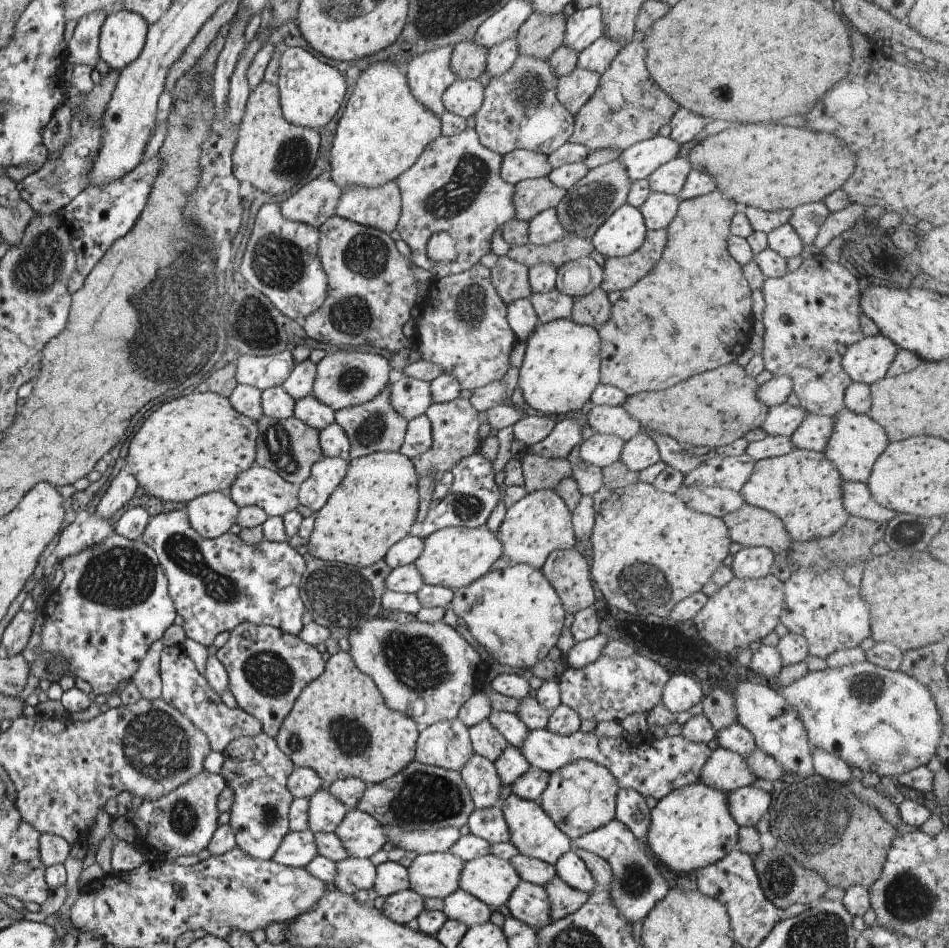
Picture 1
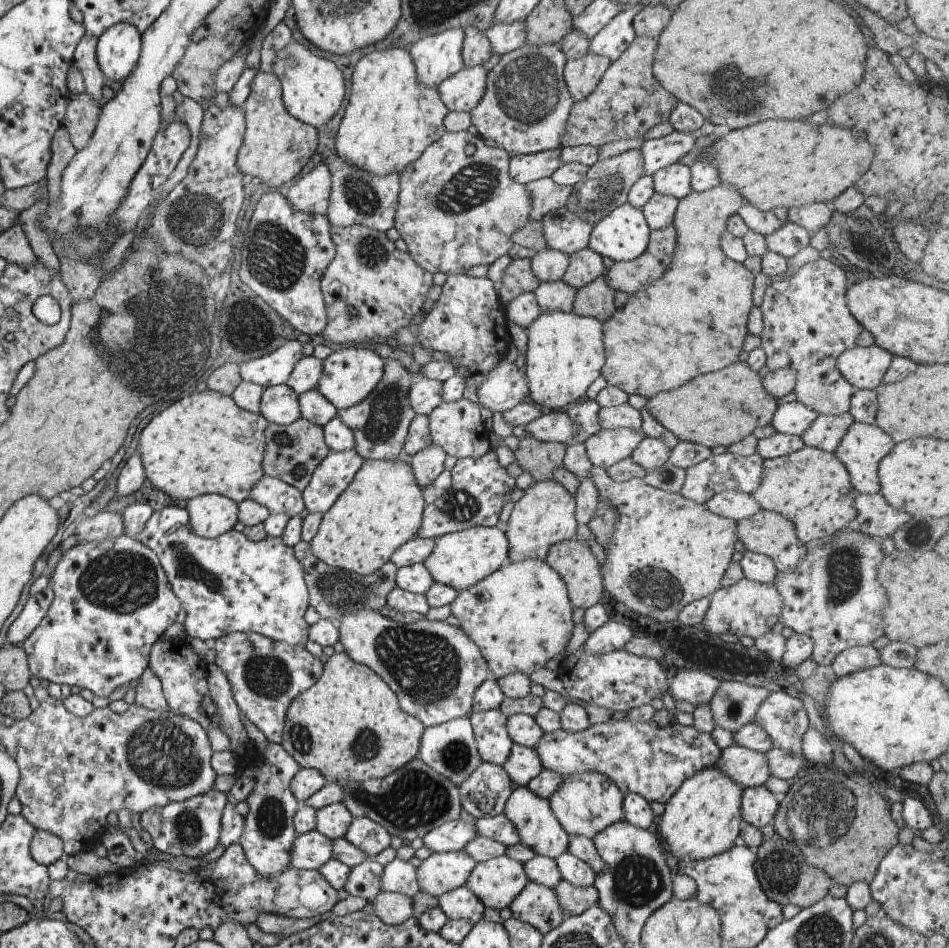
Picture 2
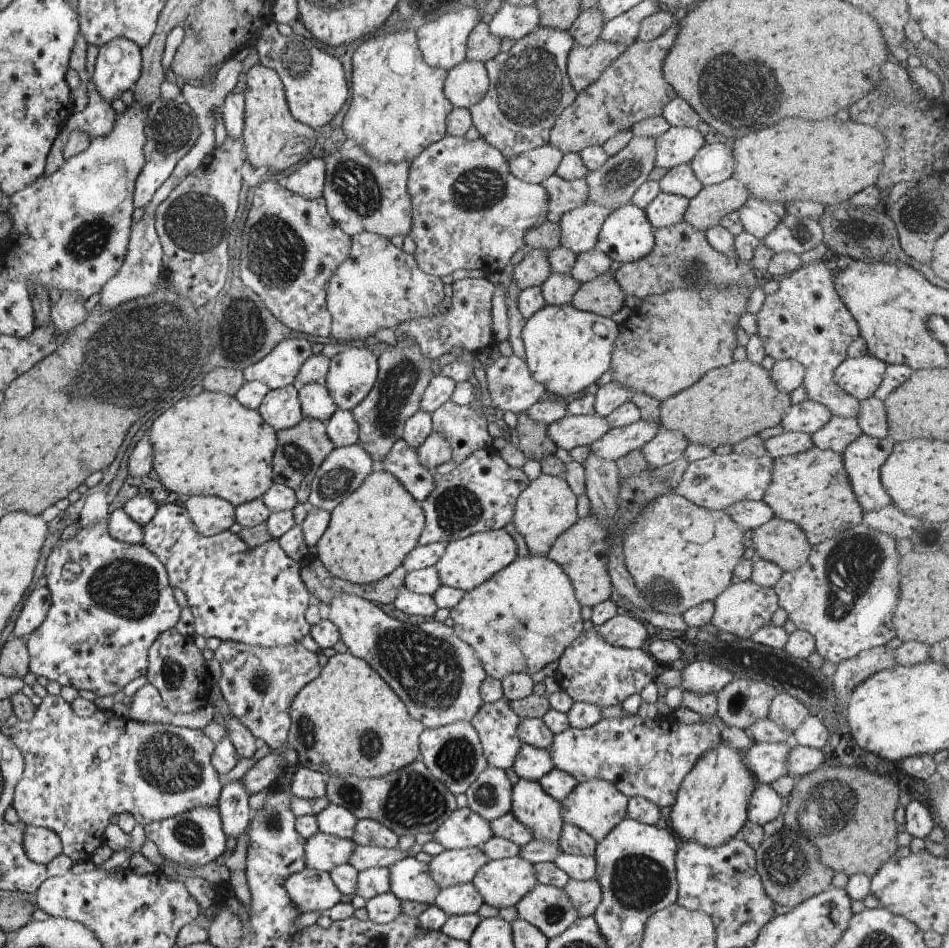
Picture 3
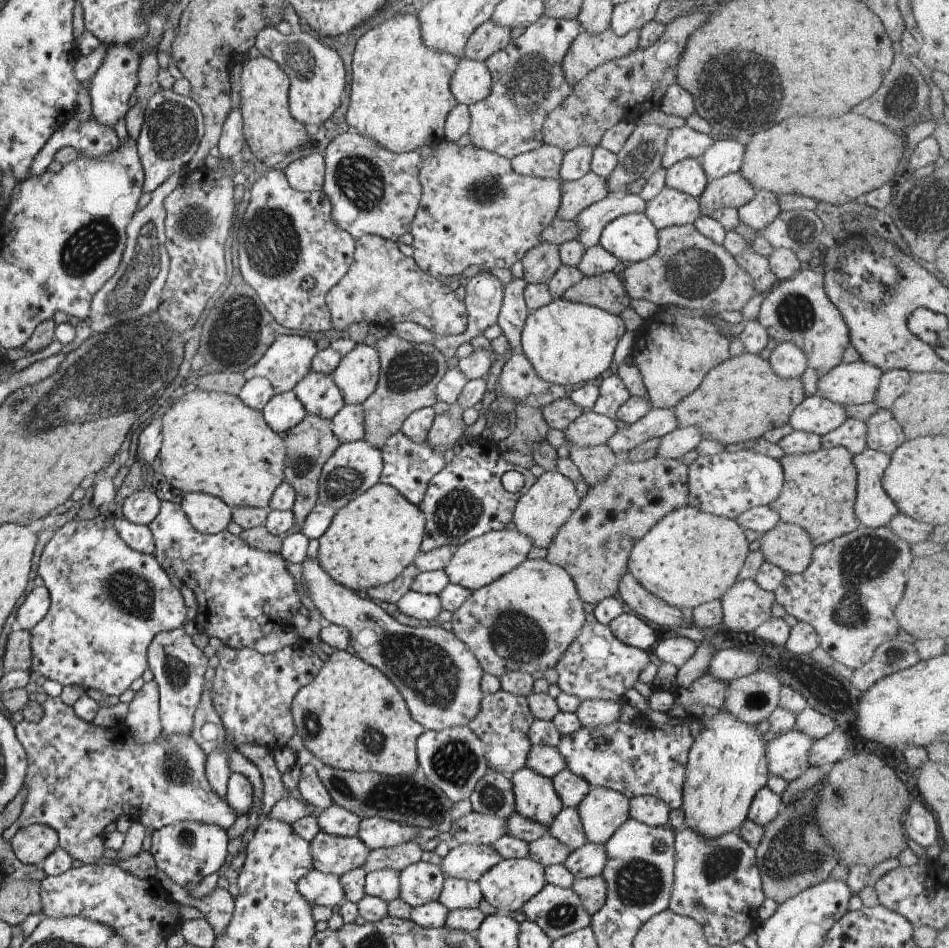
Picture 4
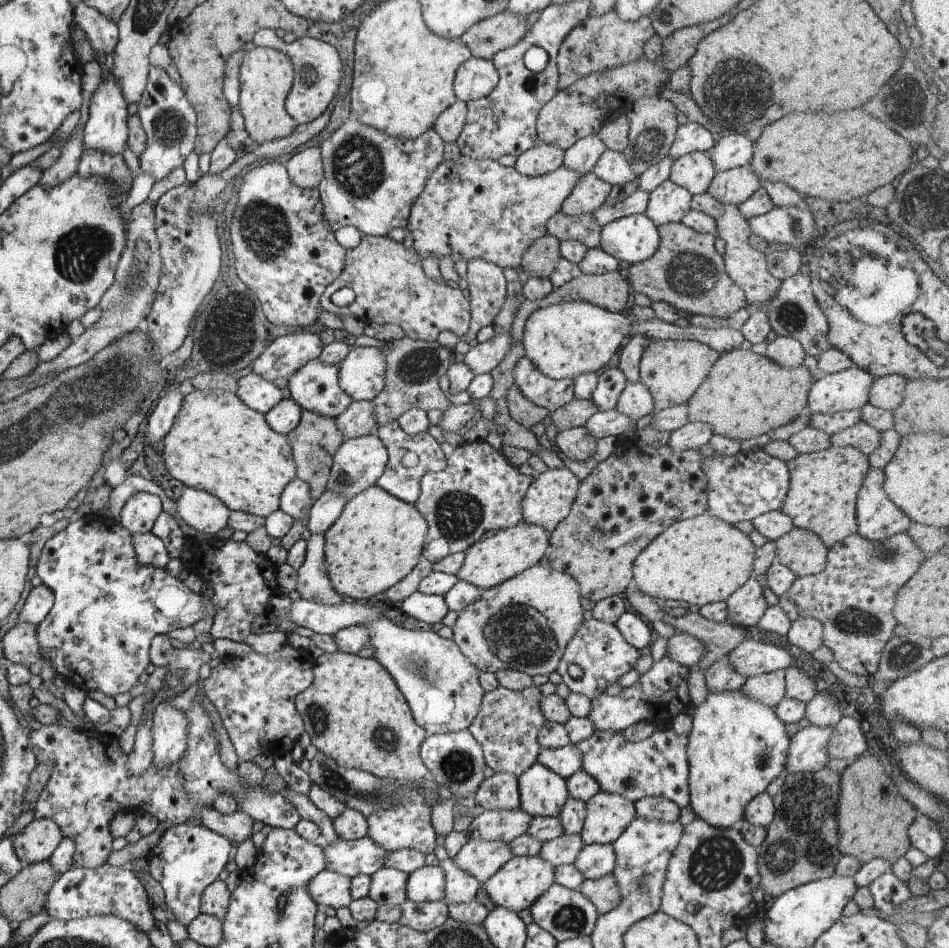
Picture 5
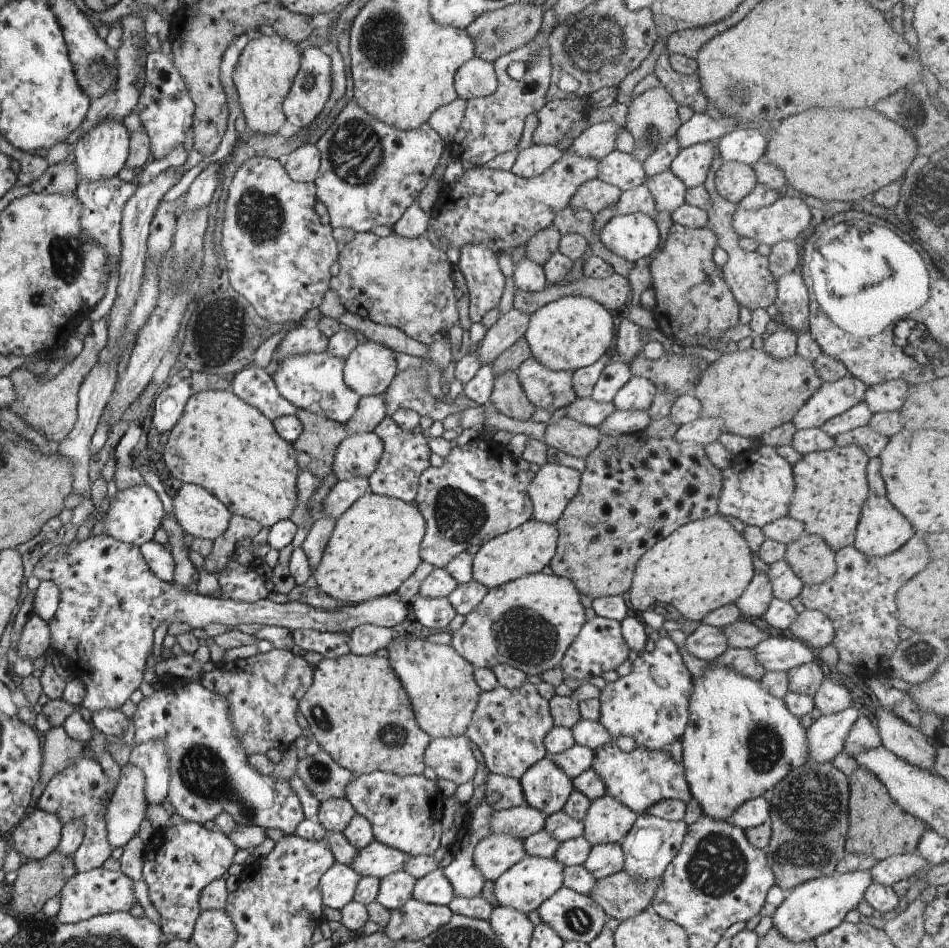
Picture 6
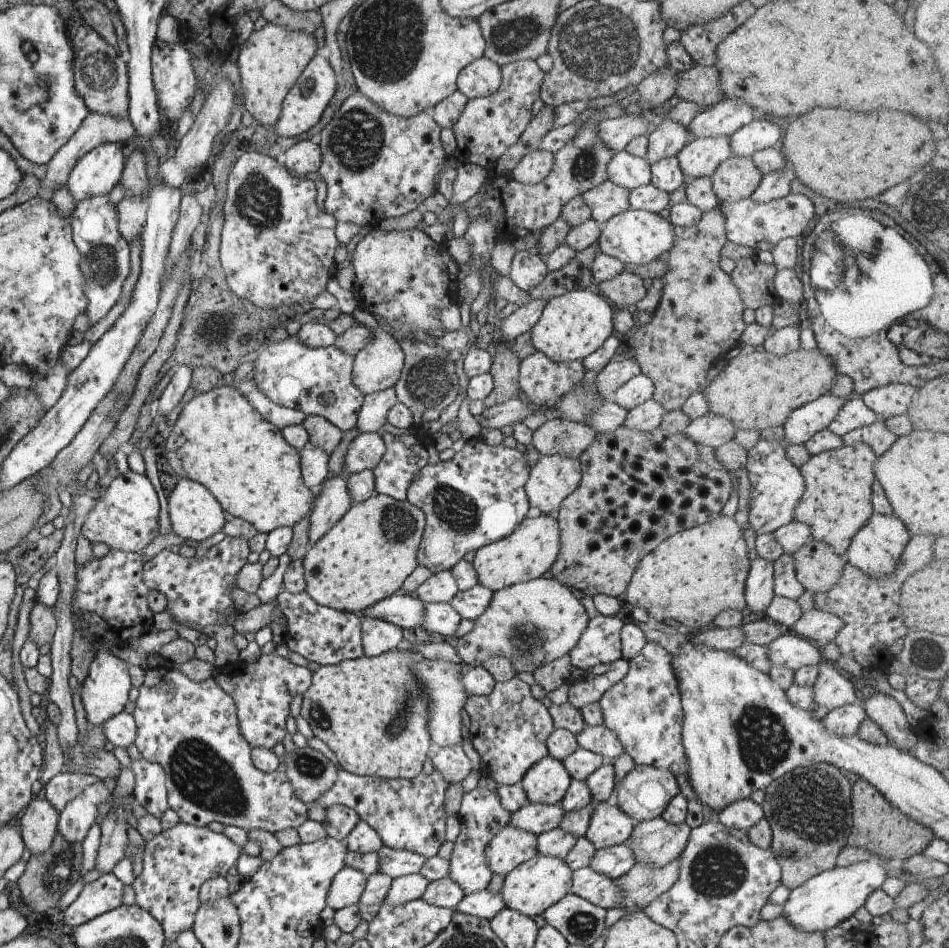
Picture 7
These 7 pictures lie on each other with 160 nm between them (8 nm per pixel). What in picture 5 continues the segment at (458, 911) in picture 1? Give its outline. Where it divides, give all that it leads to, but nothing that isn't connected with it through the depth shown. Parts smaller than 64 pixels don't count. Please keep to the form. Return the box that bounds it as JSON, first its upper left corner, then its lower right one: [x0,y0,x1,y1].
[441,857,482,905]

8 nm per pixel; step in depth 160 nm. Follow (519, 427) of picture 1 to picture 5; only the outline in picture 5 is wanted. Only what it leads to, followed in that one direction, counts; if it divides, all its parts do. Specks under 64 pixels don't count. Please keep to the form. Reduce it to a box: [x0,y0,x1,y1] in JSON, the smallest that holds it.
[584,409,634,440]

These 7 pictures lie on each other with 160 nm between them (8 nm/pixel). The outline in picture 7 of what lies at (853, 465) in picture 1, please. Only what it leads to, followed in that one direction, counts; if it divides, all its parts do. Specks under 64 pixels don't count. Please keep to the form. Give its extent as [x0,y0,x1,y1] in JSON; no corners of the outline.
[845,512,911,578]

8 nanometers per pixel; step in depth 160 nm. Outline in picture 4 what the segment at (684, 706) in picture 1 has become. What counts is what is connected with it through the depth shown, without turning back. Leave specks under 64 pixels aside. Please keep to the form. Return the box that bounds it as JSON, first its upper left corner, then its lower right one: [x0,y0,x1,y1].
[704,648,760,683]

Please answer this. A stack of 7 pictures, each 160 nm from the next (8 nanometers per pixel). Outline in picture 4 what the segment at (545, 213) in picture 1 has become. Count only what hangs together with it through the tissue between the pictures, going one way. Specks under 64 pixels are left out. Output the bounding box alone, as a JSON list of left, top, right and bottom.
[574,192,645,249]

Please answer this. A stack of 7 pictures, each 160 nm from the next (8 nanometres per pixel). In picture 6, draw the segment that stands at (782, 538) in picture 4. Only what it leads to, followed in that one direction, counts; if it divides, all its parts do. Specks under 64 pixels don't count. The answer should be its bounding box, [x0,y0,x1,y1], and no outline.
[784,532,837,586]

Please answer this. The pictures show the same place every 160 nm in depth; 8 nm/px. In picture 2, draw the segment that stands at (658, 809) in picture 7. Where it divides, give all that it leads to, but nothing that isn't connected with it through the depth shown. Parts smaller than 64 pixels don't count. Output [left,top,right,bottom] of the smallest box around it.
[534,719,721,804]

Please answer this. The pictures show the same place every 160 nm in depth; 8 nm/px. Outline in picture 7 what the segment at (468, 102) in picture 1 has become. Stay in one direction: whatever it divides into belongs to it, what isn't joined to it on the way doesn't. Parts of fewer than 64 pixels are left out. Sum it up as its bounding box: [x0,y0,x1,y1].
[457,57,501,100]

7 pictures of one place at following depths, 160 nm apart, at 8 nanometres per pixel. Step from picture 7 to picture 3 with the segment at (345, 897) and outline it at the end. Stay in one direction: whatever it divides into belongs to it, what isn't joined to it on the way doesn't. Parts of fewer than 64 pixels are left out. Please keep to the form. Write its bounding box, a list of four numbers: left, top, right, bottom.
[284,868,342,913]

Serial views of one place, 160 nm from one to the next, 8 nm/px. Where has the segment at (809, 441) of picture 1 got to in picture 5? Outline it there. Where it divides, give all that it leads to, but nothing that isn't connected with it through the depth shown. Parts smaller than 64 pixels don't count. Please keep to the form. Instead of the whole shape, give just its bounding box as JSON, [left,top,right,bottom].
[830,420,880,455]

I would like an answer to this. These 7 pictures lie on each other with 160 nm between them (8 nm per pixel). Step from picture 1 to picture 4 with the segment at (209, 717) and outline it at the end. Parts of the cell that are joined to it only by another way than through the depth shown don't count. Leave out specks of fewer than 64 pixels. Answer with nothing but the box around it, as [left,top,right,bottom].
[149,626,208,735]

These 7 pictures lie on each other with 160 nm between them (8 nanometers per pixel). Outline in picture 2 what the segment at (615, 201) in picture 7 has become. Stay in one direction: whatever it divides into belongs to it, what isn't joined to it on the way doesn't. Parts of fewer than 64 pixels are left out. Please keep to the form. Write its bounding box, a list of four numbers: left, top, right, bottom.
[525,177,573,221]

